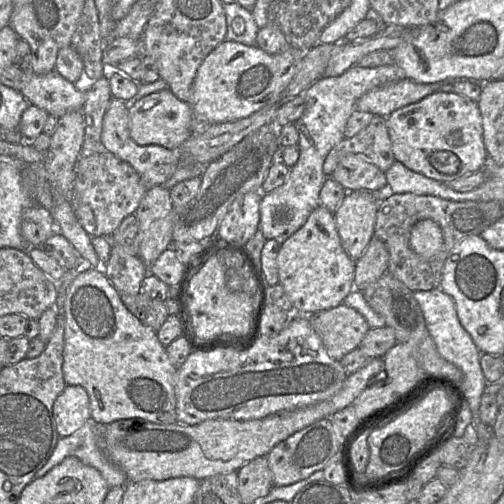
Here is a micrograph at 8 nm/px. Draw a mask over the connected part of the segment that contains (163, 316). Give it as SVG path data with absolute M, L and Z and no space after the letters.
M140 292L135 295L120 294L126 308L144 325L158 331L168 317L164 302L155 300Z

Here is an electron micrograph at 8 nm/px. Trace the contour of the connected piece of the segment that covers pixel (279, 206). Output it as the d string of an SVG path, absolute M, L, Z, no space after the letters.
M395 64L374 68L354 65L346 72L334 77L321 77L303 94L305 109L293 124L299 132L299 159L290 168L286 181L273 191L262 194L260 201L259 230L266 240L285 242L306 222L311 212L320 205L319 193L326 180L324 161L344 136L346 123L356 109L357 100L368 91L382 85L406 78L404 71Z

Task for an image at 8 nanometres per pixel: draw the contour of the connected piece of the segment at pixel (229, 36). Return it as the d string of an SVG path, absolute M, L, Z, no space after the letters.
M237 2L223 4L226 17L226 40L257 46L256 36L259 30L251 9L242 7Z

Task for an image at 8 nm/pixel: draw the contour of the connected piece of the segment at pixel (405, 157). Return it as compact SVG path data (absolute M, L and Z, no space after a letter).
M436 91L393 111L386 125L395 160L430 179L448 183L480 171L485 165L482 117L477 102L468 97Z

